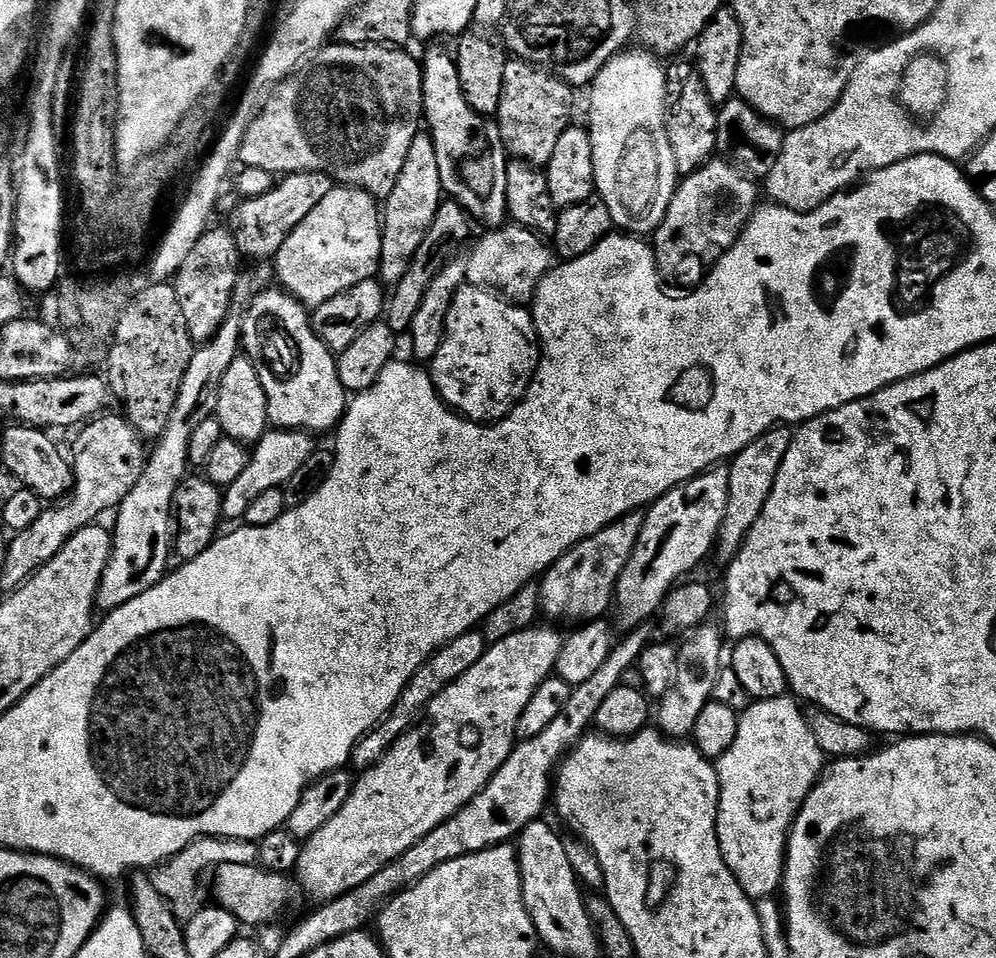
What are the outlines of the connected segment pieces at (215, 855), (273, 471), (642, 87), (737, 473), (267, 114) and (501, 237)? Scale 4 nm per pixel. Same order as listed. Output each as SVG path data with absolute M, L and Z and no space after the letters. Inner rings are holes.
M201 838L182 850L171 860L159 865L152 876L157 890L172 905L173 911L181 921L187 922L202 907L202 901L196 891L200 888L200 872L215 870L221 864L256 864L258 848L255 843L246 840L221 840L219 838Z
M269 430L263 438L251 449L246 470L230 487L223 489L224 515L223 519L243 521L246 510L258 499L258 494L266 494L266 490L283 489L295 472L306 463L306 458L314 450L313 437L299 430Z
M629 50L621 51L619 54L612 57L611 60L606 62L606 66L602 69L599 74L597 74L596 79L592 81L590 85L590 91L592 91L592 109L588 112L588 121L586 121L586 127L588 129L588 133L592 136L592 145L594 146L594 178L596 179L596 192L598 193L599 199L602 199L606 202L606 210L610 210L610 218L612 219L613 225L621 233L631 234L637 238L648 238L659 230L662 226L662 222L666 218L666 212L670 210L670 202L674 198L674 194L676 193L676 185L678 183L678 173L676 170L676 163L674 162L674 150L670 150L670 138L666 134L666 122L664 121L666 117L668 117L668 105L670 103L670 88L668 92L668 76L664 73L664 68L659 59L653 53L647 50L635 50L636 52L628 52Z
M791 427L771 428L766 435L750 442L746 450L742 450L731 461L728 477L730 478L730 494L724 521L720 527L714 545L715 555L720 555L724 562L740 553L744 539L750 534L754 522L758 522L758 514L762 514L762 506L766 506L766 498L770 498L770 490L774 490L774 482L778 478L778 470L782 470L782 462L786 458L786 450L790 450L794 432Z
M329 43L327 48L316 53L307 66L301 67L294 76L283 80L271 96L264 101L256 117L248 126L244 142L240 147L239 163L246 168L266 170L273 174L291 174L294 172L321 172L326 174L337 185L345 188L361 188L377 198L386 198L394 190L394 182L398 182L398 174L402 174L402 166L406 163L406 154L410 154L410 142L421 131L424 114L424 70L419 59L415 60L410 53L396 46L361 46L359 44Z
M511 222L505 223L503 228L494 228L483 234L485 236L480 241L475 241L476 249L467 259L467 283L478 290L501 296L511 304L531 305L536 299L542 278L546 278L554 267L553 245L529 228Z

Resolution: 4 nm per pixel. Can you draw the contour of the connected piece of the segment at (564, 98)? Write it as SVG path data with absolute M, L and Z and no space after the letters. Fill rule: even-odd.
M509 59L506 66L506 78L502 78L502 98L495 114L495 121L500 127L502 142L508 149L509 157L522 160L533 168L543 169L554 158L554 150L558 146L558 138L573 123L572 95L574 89L571 84L553 76L551 72L535 64L527 64L525 60Z

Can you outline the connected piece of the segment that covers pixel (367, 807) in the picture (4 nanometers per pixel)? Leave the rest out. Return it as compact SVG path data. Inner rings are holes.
M533 626L495 641L483 658L462 674L462 678L428 701L425 724L405 732L374 767L353 783L346 806L342 806L322 830L303 841L304 850L294 876L298 884L300 879L306 895L313 896L316 902L327 902L362 886L362 882L374 878L378 870L392 864L394 858L426 838L430 830L458 814L458 810L467 806L491 782L517 743L516 727L518 718L522 718L522 710L526 710L530 698L534 698L534 690L555 673L564 646L563 635L559 636L552 628L540 627Z

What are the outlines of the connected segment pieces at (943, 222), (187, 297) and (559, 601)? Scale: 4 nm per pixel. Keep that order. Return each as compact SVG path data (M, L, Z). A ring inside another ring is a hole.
M936 200L916 204L916 208L912 208L908 216L900 216L900 220L884 220L884 224L880 224L880 236L884 236L884 244L888 244L888 252L892 252L892 289L888 291L888 304L892 304L892 316L896 316L896 320L916 320L916 316L932 312L940 284L954 282L955 276L960 276L960 268L976 256L976 232L972 224L967 224L964 216L956 216L954 210L938 206Z
M209 227L202 238L198 238L194 250L190 250L190 258L182 262L174 277L178 302L182 302L182 315L186 318L190 338L196 346L214 339L226 318L233 312L232 299L236 293L236 283L242 278L242 253L236 244L236 237L227 227L216 227Z
M643 515L626 516L608 528L603 528L598 534L578 542L566 555L558 558L558 562L552 564L538 584L543 615L557 616L560 620L576 620L575 622L607 617L614 604L622 570L626 570L638 546L643 525Z

